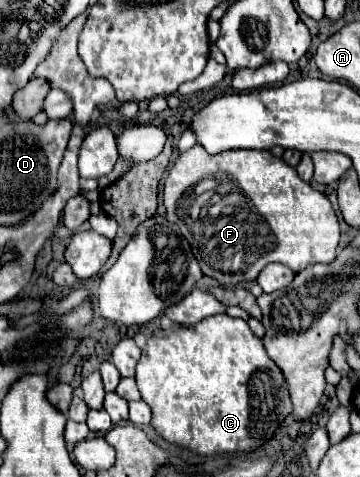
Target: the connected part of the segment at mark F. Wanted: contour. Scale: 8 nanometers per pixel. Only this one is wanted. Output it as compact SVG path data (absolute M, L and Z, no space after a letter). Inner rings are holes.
M200 144L182 152L164 182L164 206L170 222L178 224L182 236L190 242L192 252L204 272L222 286L236 286L244 280L254 282L264 266L280 262L294 272L308 264L332 264L340 242L340 224L330 200L306 184L298 172L272 152L220 152L208 154Z

